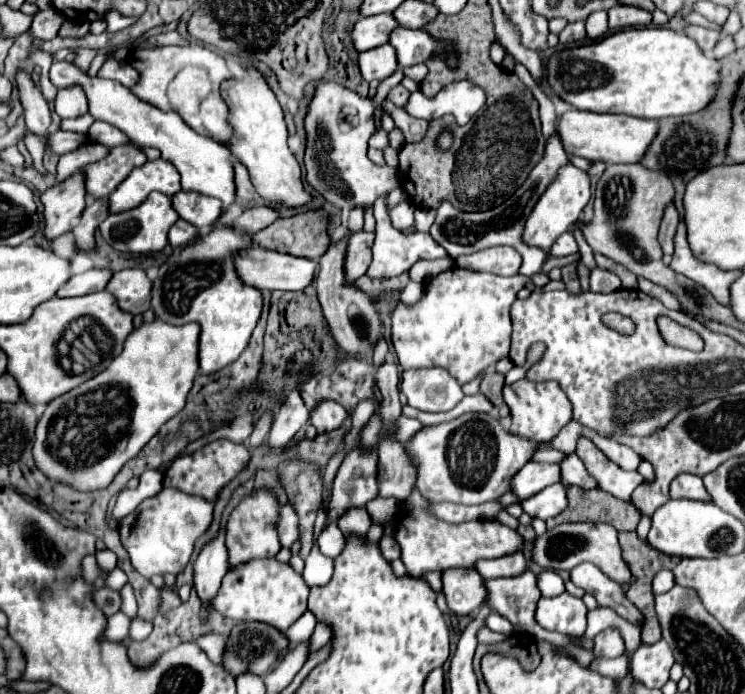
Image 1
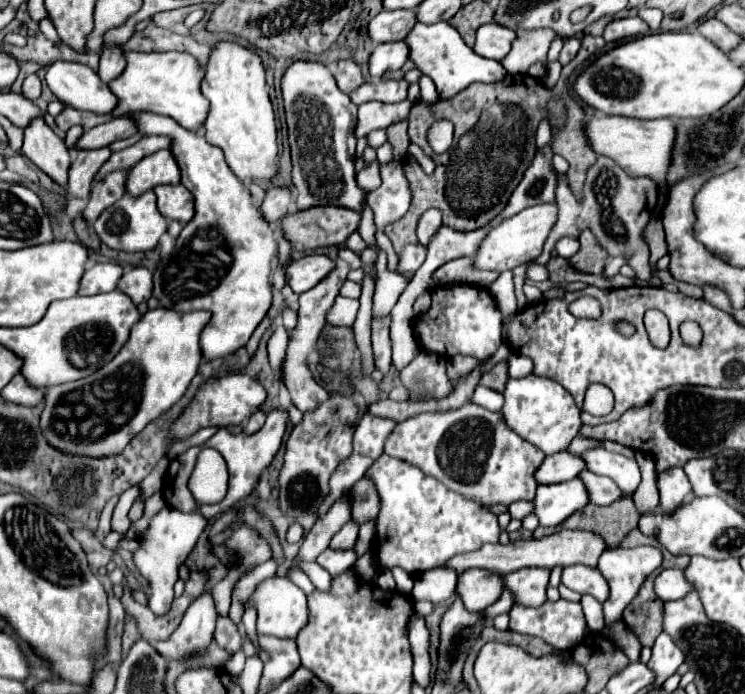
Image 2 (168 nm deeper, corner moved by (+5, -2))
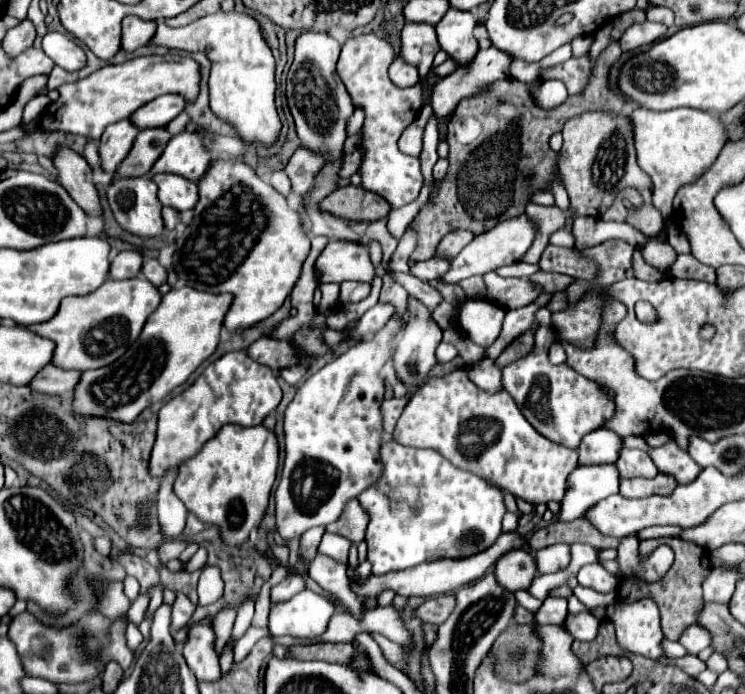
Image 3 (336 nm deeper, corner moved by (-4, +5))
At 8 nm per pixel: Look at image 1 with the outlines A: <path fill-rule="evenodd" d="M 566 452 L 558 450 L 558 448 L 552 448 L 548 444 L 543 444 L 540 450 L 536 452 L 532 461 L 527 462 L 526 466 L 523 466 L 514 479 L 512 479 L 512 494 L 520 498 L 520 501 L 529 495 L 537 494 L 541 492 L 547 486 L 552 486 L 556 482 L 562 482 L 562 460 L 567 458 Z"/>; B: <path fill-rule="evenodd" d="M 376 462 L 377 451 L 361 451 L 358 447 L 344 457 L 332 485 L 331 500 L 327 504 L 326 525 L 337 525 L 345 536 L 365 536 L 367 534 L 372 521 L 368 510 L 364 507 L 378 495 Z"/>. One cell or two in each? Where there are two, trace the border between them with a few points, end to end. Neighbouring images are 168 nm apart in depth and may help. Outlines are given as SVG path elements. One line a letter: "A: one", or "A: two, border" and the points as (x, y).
A: two, border (532, 461), (539, 460), (559, 463)
B: two, border (363, 507), (352, 508), (336, 524)

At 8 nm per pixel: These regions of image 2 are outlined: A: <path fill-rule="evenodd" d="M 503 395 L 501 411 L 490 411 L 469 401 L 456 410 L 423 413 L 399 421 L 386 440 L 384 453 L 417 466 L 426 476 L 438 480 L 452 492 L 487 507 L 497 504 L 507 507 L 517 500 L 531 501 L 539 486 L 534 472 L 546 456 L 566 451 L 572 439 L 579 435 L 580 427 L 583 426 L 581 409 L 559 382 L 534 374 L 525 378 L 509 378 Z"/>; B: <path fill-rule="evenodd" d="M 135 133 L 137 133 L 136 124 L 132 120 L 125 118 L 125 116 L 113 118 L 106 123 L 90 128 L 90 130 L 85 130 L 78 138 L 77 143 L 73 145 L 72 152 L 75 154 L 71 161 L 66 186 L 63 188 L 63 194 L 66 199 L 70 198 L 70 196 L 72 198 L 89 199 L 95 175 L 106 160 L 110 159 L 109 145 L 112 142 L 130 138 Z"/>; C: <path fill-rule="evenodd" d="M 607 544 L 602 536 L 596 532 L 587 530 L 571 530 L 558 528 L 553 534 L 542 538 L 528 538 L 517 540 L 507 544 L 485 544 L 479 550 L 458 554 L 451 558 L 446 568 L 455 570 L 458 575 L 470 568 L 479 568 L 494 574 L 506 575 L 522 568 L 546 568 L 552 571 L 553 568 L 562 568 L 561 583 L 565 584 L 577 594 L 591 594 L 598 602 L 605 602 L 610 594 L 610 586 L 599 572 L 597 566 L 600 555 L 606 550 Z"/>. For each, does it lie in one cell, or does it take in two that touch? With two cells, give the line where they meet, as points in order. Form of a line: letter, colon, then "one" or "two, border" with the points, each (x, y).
A: two, border (501, 411), (500, 413), (504, 421), (514, 431), (538, 447), (546, 455)
B: two, border (108, 147), (80, 149), (75, 153)
C: two, border (589, 567), (581, 563), (574, 563), (562, 569)

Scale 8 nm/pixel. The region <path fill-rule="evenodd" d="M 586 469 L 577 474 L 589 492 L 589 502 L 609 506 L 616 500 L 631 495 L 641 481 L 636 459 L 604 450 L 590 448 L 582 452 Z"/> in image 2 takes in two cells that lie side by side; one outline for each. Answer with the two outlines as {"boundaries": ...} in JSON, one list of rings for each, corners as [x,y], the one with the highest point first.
{"boundaries":[[[[602,447],[585,450],[581,457],[586,469],[611,478],[625,495],[633,494],[640,485],[641,472],[636,459],[608,452]]],[[[588,469],[578,473],[577,477],[582,480],[586,491],[589,492],[589,502],[592,504],[605,507],[625,497],[625,493],[622,493],[611,478],[599,476],[599,474],[594,474]]]]}

